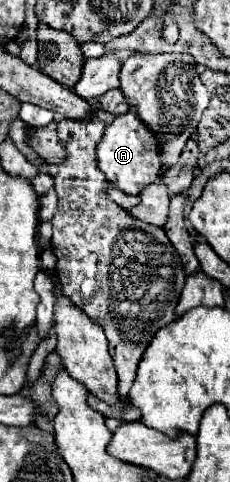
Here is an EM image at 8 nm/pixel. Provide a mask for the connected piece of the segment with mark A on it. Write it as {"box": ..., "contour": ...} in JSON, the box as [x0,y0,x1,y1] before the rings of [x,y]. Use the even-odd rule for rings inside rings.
{"box":[97,111,161,195],"contour":[[[131,111],[115,117],[107,125],[101,143],[97,145],[99,169],[105,173],[111,185],[129,195],[139,195],[145,185],[159,181],[159,171],[161,171],[159,155],[161,147],[157,143],[157,135]]]}

